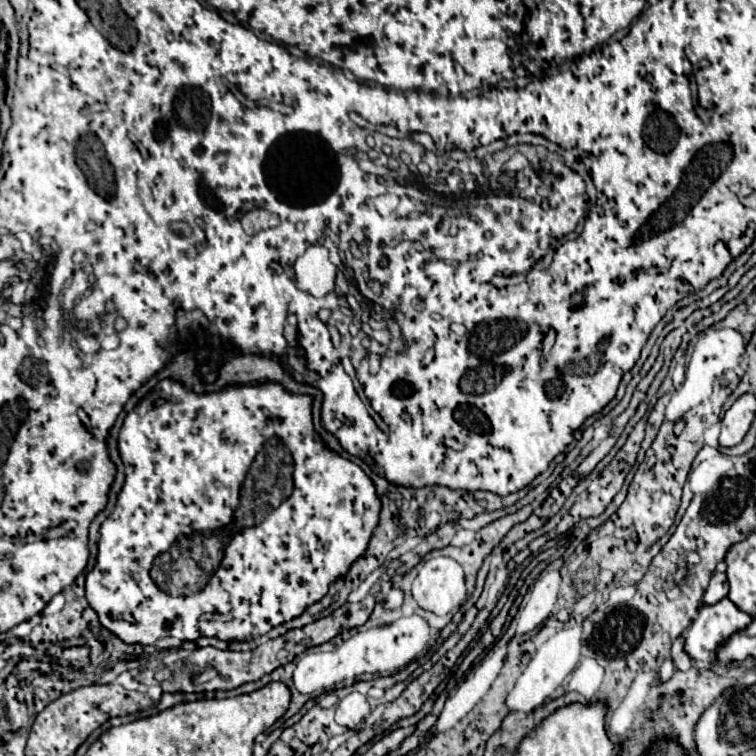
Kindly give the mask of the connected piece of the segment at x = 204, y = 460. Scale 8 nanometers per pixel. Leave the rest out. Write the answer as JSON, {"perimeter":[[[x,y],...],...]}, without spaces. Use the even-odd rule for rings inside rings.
{"perimeter":[[[163,379],[155,391],[153,391],[153,397],[155,397],[155,405],[153,409],[147,411],[147,415],[143,417],[135,417],[135,419],[129,419],[125,421],[125,425],[121,427],[121,433],[119,433],[119,453],[121,453],[121,459],[125,463],[125,469],[127,469],[127,477],[125,477],[125,485],[119,493],[119,499],[117,499],[117,505],[115,505],[115,511],[103,521],[101,525],[101,539],[99,539],[99,555],[97,555],[97,563],[95,563],[95,569],[86,574],[85,580],[85,596],[89,605],[95,609],[95,613],[99,615],[99,621],[105,629],[109,629],[111,633],[115,633],[121,641],[125,643],[139,643],[139,645],[153,645],[157,639],[161,637],[177,637],[181,641],[195,641],[199,637],[219,637],[223,641],[245,641],[249,635],[265,635],[269,633],[273,627],[281,625],[281,623],[287,623],[291,621],[293,617],[299,617],[305,607],[309,607],[311,603],[319,601],[321,597],[325,597],[327,589],[329,589],[329,583],[333,583],[337,577],[345,575],[349,571],[349,567],[353,565],[353,561],[357,557],[361,557],[367,549],[367,543],[371,539],[371,533],[373,529],[377,527],[379,523],[379,511],[381,511],[381,503],[377,499],[377,493],[375,493],[375,487],[371,483],[371,479],[363,473],[361,467],[357,467],[355,463],[351,463],[349,459],[343,459],[339,457],[337,453],[331,453],[325,449],[321,437],[315,433],[313,429],[313,421],[311,421],[311,397],[309,395],[291,395],[289,391],[285,391],[283,385],[277,385],[277,383],[269,383],[269,385],[259,385],[259,387],[227,387],[227,389],[221,389],[217,393],[207,393],[207,395],[195,395],[191,393],[189,389],[185,389],[181,383],[177,381],[171,381],[171,379]],[[273,437],[279,437],[287,449],[291,451],[293,455],[293,461],[295,461],[295,471],[293,471],[293,481],[295,481],[295,489],[293,489],[293,495],[287,499],[287,503],[281,503],[261,525],[257,527],[251,527],[251,529],[245,529],[243,533],[237,533],[225,547],[223,551],[223,561],[221,561],[221,567],[215,571],[215,575],[211,577],[211,581],[205,585],[203,591],[195,593],[193,597],[171,597],[169,593],[157,589],[157,585],[151,581],[150,572],[153,566],[155,557],[163,551],[167,551],[171,547],[173,541],[177,541],[179,537],[187,537],[191,533],[211,533],[219,527],[225,527],[227,523],[231,523],[233,519],[233,511],[237,509],[239,505],[239,487],[249,471],[249,465],[253,463],[255,455],[263,449],[263,445],[267,441],[271,441]]]}

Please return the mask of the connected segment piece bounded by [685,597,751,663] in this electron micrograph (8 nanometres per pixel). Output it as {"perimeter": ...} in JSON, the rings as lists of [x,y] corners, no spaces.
{"perimeter":[[[727,597],[721,599],[715,605],[705,605],[705,607],[699,609],[697,619],[689,627],[689,635],[685,637],[685,653],[691,659],[705,661],[705,663],[715,663],[717,649],[721,647],[721,643],[725,643],[725,639],[729,639],[733,633],[745,629],[749,623],[751,623],[751,617],[747,613],[739,611]]]}

